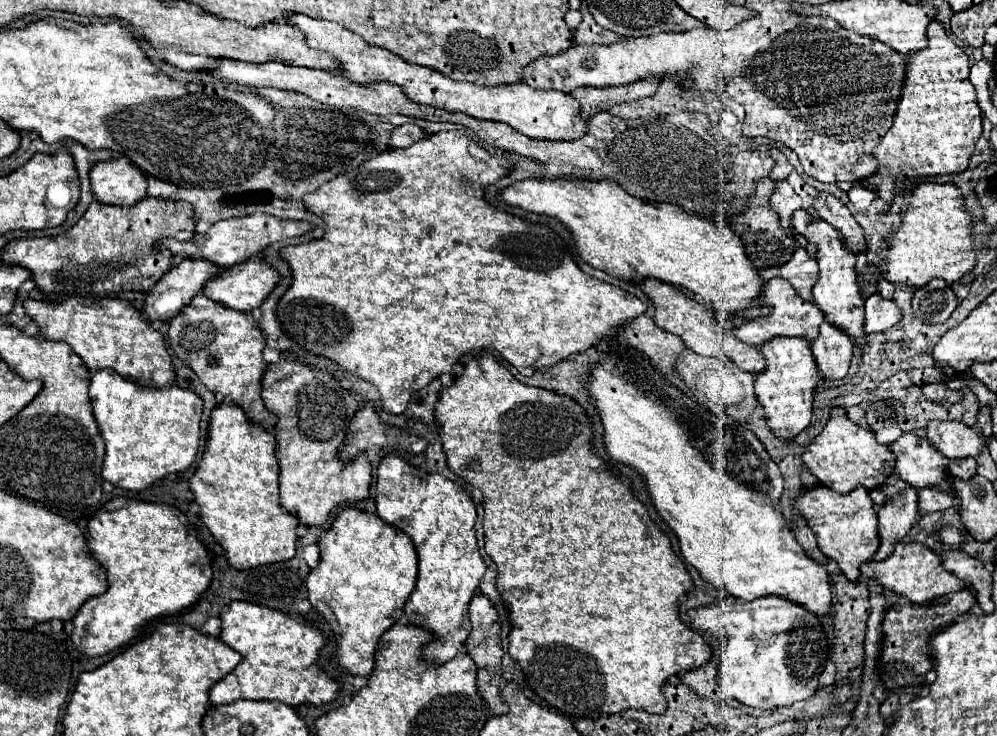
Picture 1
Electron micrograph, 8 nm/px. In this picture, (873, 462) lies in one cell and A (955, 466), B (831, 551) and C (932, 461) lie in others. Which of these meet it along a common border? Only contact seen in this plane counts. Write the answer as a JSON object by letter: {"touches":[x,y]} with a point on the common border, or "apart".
{"A":"apart","B":{"touches":[843,492]},"C":{"touches":[893,455]}}

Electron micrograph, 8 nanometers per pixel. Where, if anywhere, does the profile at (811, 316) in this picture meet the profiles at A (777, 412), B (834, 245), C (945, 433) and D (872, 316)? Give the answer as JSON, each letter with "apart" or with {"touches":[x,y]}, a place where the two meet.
{"A":{"touches":[786,336]},"B":{"touches":[820,309]},"C":"apart","D":"apart"}

